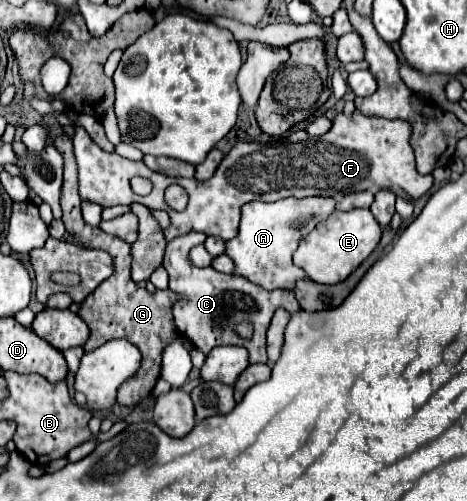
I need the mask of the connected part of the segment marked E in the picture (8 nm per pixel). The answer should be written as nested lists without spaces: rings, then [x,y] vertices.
[[[368,209],[334,211],[300,241],[298,249],[294,251],[294,265],[304,269],[306,277],[316,283],[336,285],[344,281],[378,247],[380,237],[382,229]]]

